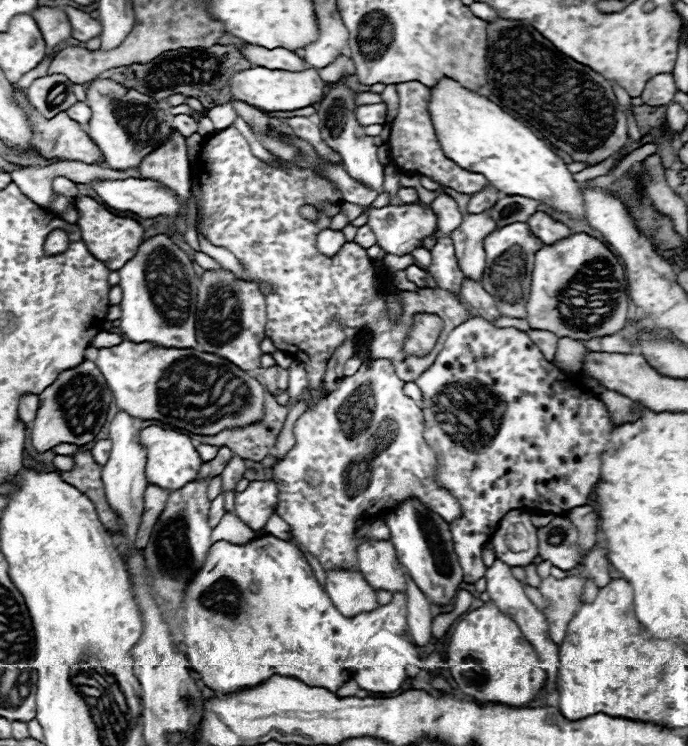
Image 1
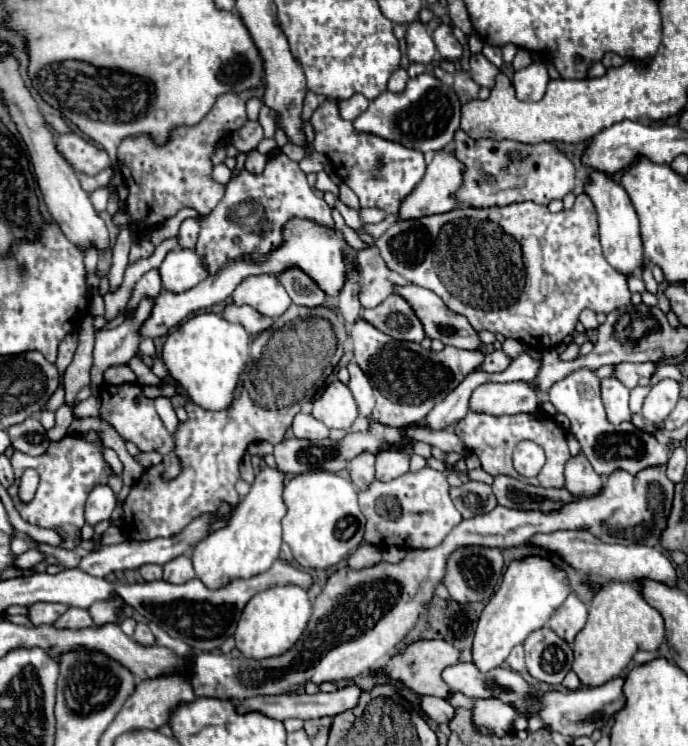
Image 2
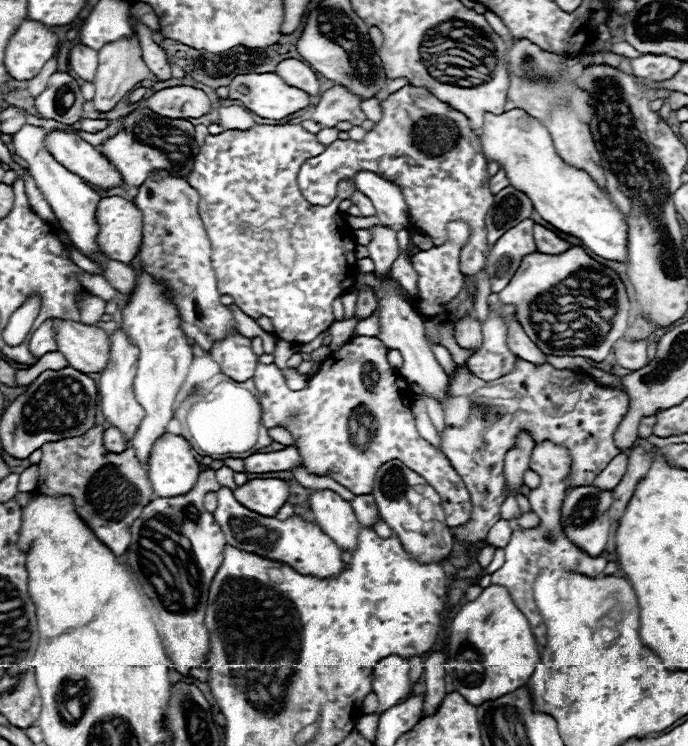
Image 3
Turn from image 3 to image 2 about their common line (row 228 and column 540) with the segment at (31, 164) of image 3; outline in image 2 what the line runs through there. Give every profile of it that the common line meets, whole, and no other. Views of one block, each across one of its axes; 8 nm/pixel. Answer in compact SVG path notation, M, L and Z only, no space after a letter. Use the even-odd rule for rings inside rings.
M532 62L530 66L526 66L514 74L516 98L522 102L540 100L546 92L548 82L550 82L550 76L546 72L546 66L542 62Z

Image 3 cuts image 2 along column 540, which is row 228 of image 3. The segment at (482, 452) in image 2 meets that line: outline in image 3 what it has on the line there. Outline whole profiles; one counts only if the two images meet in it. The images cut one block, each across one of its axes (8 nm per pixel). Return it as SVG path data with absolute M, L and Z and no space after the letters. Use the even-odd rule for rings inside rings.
M410 84L390 94L382 102L382 108L382 120L364 136L364 142L336 140L326 146L324 154L308 158L300 166L300 192L314 206L328 206L336 198L340 180L354 180L358 170L376 172L400 186L408 204L410 224L430 236L434 246L442 246L448 240L448 222L464 220L470 226L470 236L460 250L460 268L464 274L480 272L488 250L484 216L494 196L488 190L488 162L470 120L446 102L440 102L428 90Z

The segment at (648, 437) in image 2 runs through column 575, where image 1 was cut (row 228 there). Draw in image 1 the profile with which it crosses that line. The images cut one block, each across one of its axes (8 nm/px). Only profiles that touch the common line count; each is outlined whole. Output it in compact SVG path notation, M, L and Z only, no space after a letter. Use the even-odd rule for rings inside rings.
M422 204L374 208L370 210L368 226L372 226L384 254L398 256L418 248L424 236L438 234L436 214Z

